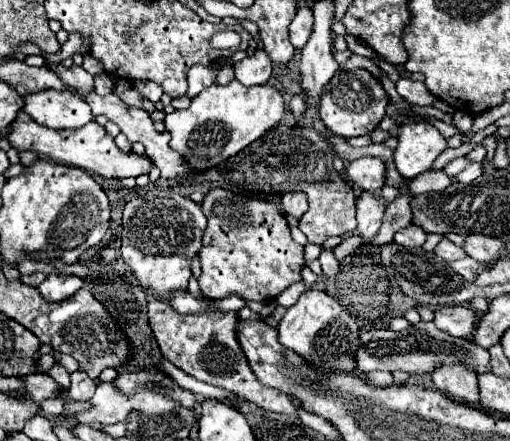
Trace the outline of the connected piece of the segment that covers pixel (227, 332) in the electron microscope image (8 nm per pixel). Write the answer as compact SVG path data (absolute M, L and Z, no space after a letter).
M152 299L148 303L148 323L154 333L154 339L162 351L162 355L168 361L172 361L178 369L196 377L198 381L234 391L242 399L256 403L262 409L284 413L284 415L296 415L296 409L286 395L282 395L280 391L274 391L272 387L264 387L256 379L240 343L238 343L238 337L236 337L238 321L240 321L238 315L232 311L228 311L228 313L204 311L204 313L182 315L168 303L162 303L156 299Z

